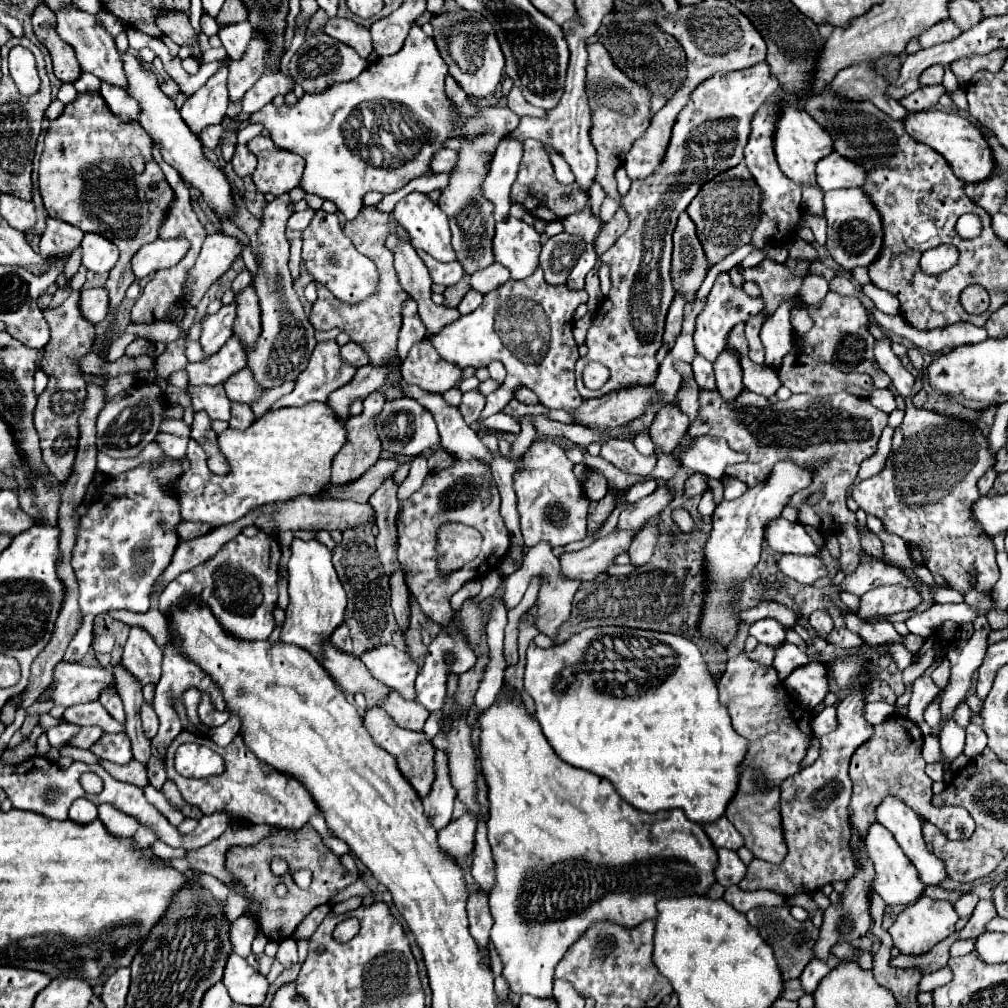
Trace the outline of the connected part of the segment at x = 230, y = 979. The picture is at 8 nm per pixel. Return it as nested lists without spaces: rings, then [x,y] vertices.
[[[230,953],[222,983],[226,985],[230,997],[234,1003],[242,1005],[262,1005],[268,991],[268,981],[264,975],[260,975],[254,967],[246,963],[246,959],[238,957],[236,953]]]

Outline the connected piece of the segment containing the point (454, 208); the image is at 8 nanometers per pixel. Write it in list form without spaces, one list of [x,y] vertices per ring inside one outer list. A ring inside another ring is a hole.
[[[448,75],[446,77],[446,95],[452,99],[458,107],[460,113],[460,123],[462,123],[462,133],[468,143],[466,147],[460,149],[460,161],[452,171],[452,179],[446,189],[442,189],[442,195],[438,199],[440,209],[448,215],[450,221],[450,231],[452,231],[452,247],[458,253],[458,261],[462,263],[466,273],[474,273],[482,267],[488,267],[494,261],[492,255],[492,237],[494,237],[494,219],[492,219],[492,205],[480,195],[480,183],[486,175],[488,169],[484,169],[484,153],[492,153],[502,137],[506,137],[510,131],[516,129],[518,125],[518,115],[512,113],[508,107],[498,109],[498,107],[484,107],[476,109],[466,93],[458,87],[458,83]],[[480,133],[480,135],[472,135]]]

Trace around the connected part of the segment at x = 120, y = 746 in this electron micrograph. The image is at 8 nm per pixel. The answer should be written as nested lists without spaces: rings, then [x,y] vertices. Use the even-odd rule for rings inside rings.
[[[126,731],[118,733],[118,735],[110,735],[104,733],[92,747],[90,753],[94,753],[98,759],[104,761],[112,761],[118,765],[126,765],[132,759],[132,751],[130,751],[130,739],[126,735]]]

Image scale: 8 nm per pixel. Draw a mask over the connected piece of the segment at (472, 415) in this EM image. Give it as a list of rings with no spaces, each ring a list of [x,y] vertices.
[[[474,389],[474,391],[468,391],[468,393],[462,395],[462,403],[458,405],[458,409],[460,409],[466,423],[474,423],[478,413],[482,411],[482,405],[484,405],[482,395]]]

